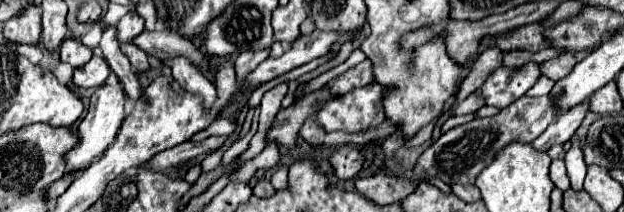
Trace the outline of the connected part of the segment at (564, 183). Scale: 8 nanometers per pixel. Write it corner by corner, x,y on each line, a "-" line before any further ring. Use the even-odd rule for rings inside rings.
553,159
553,163
551,163
551,181
553,181
561,191
567,191
567,189
569,189
569,177
567,177
563,159

